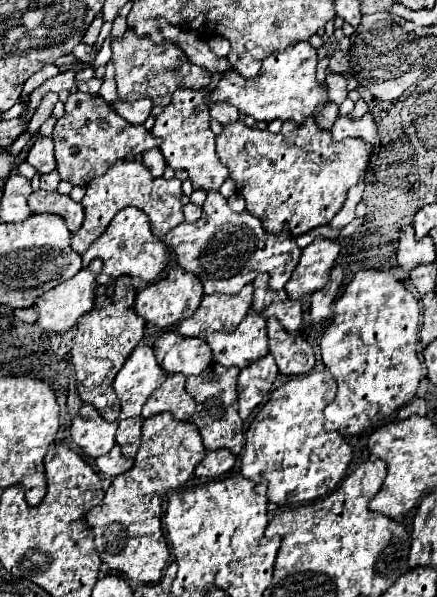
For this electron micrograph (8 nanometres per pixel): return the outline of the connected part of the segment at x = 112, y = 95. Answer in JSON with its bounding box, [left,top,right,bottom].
[100,61,118,103]

